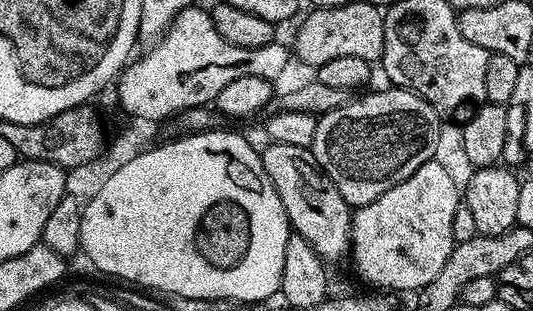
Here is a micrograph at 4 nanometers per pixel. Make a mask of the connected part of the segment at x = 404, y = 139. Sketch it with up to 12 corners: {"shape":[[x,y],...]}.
{"shape":[[415,91],[361,94],[316,121],[312,155],[352,209],[435,156]]}

